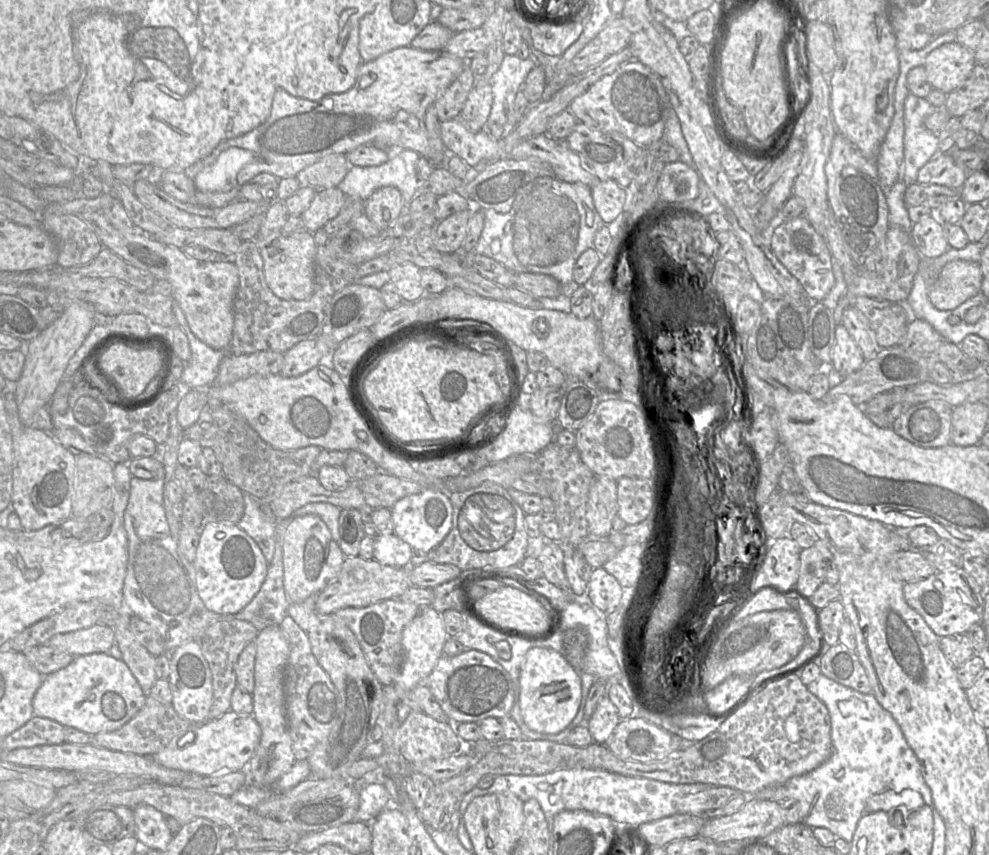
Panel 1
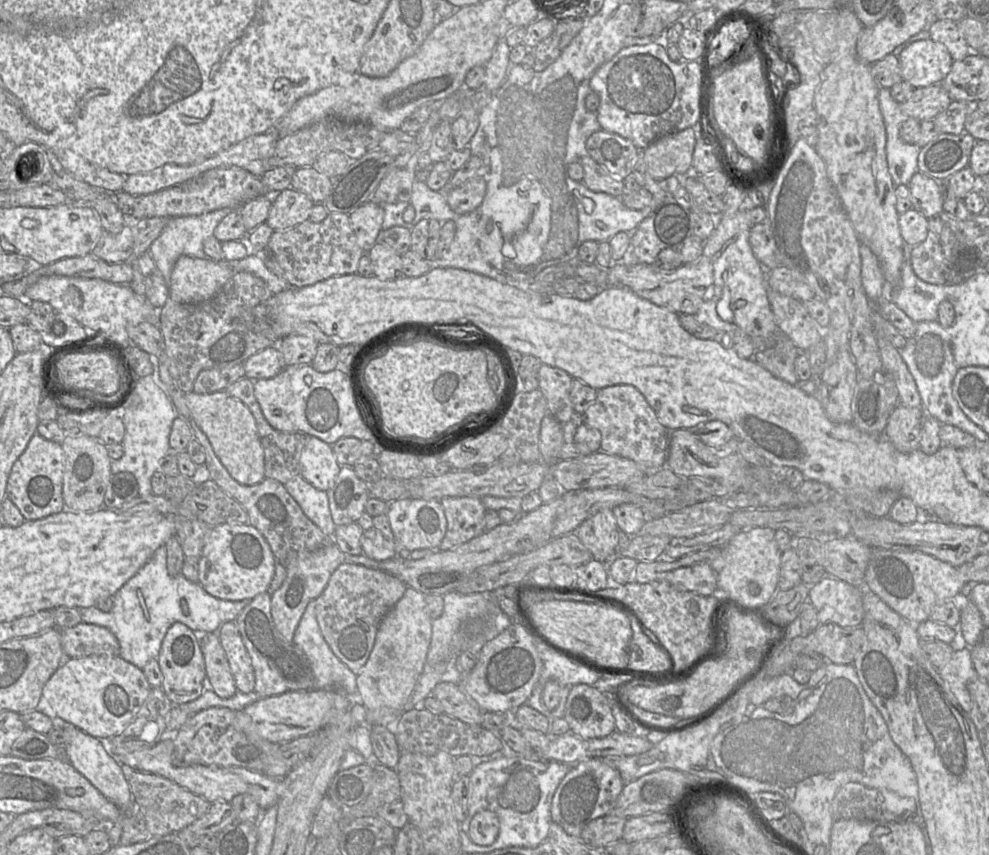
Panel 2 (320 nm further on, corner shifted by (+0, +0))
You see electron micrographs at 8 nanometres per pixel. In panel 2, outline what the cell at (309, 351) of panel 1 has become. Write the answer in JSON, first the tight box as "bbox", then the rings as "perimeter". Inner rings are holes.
{"bbox":[244,345,284,380],"perimeter":[[[277,345],[250,356],[244,363],[245,376],[251,380],[269,379],[284,369],[284,361]]]}

